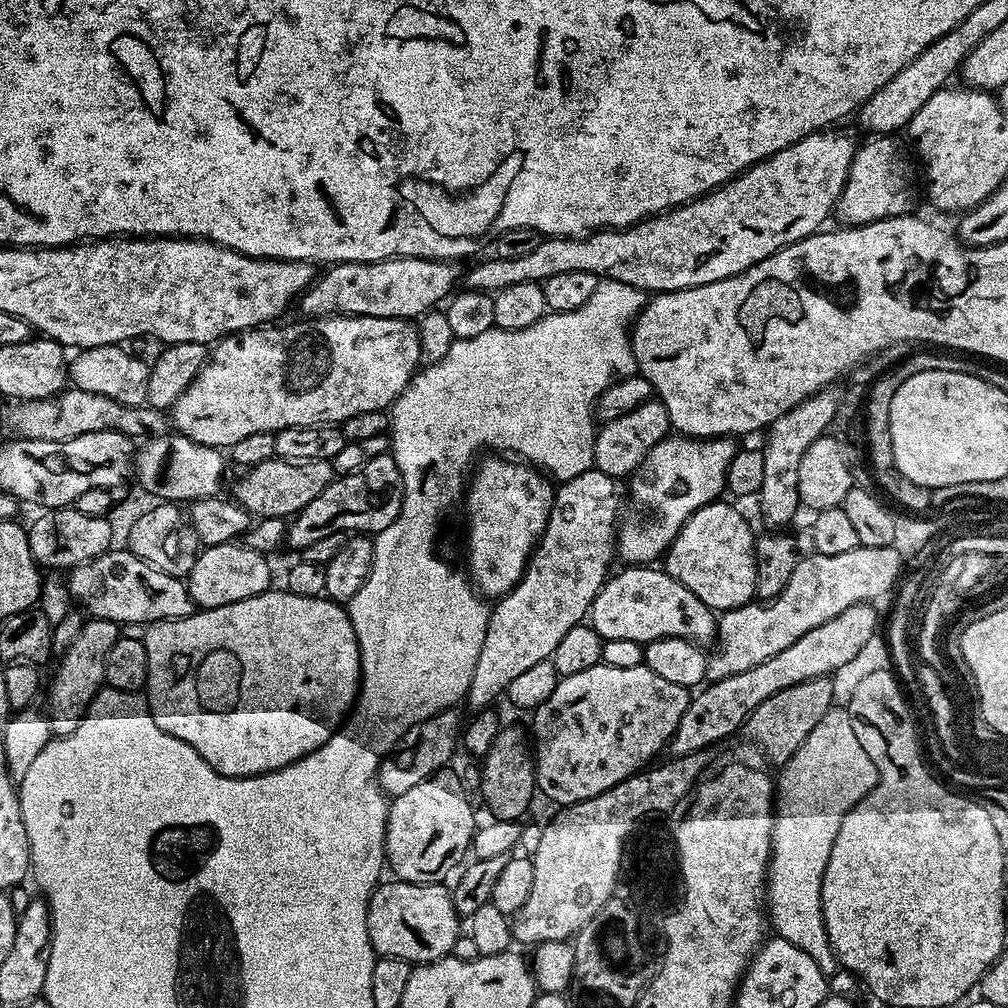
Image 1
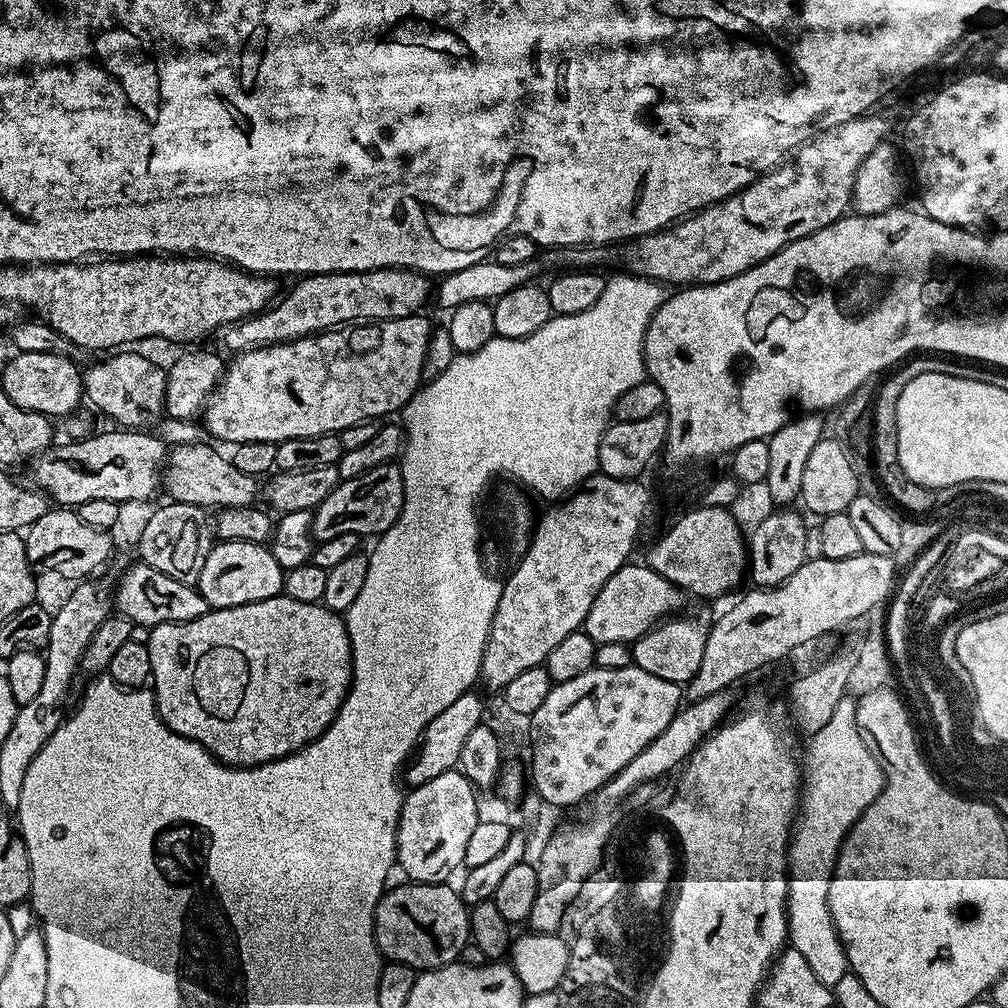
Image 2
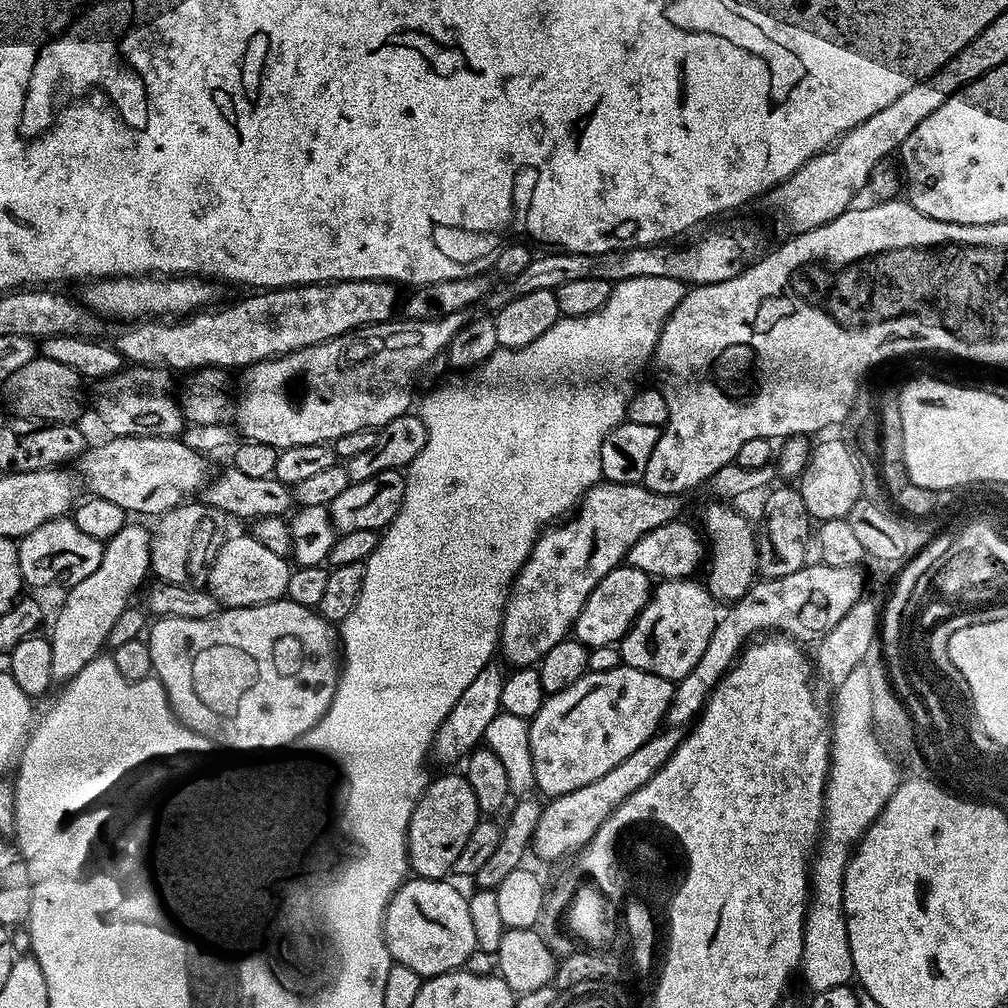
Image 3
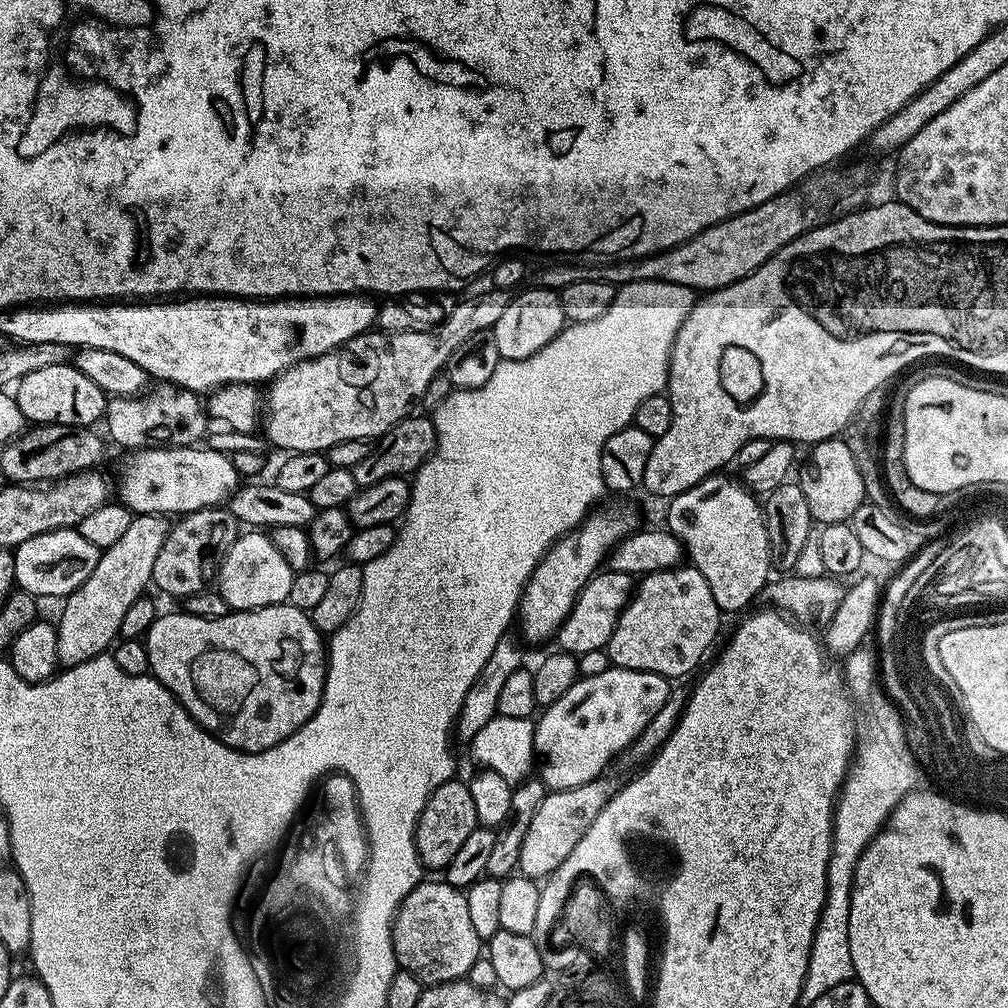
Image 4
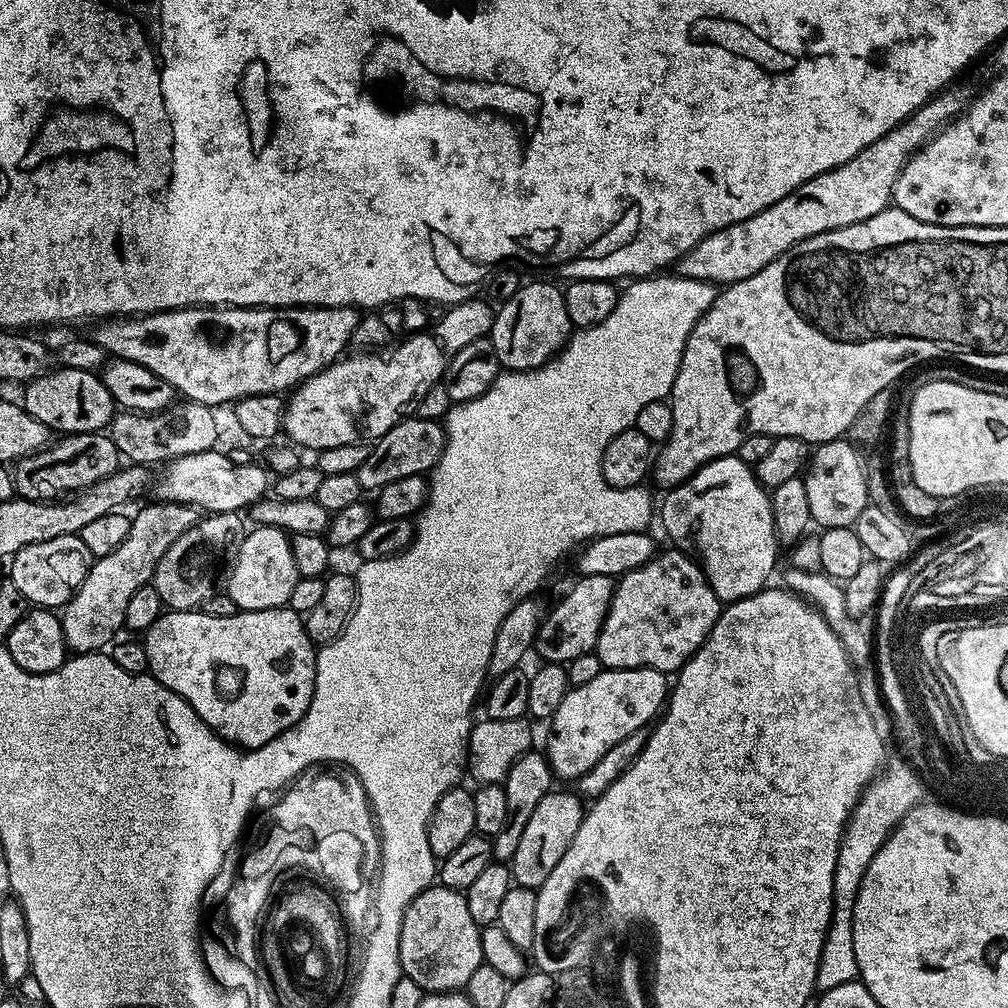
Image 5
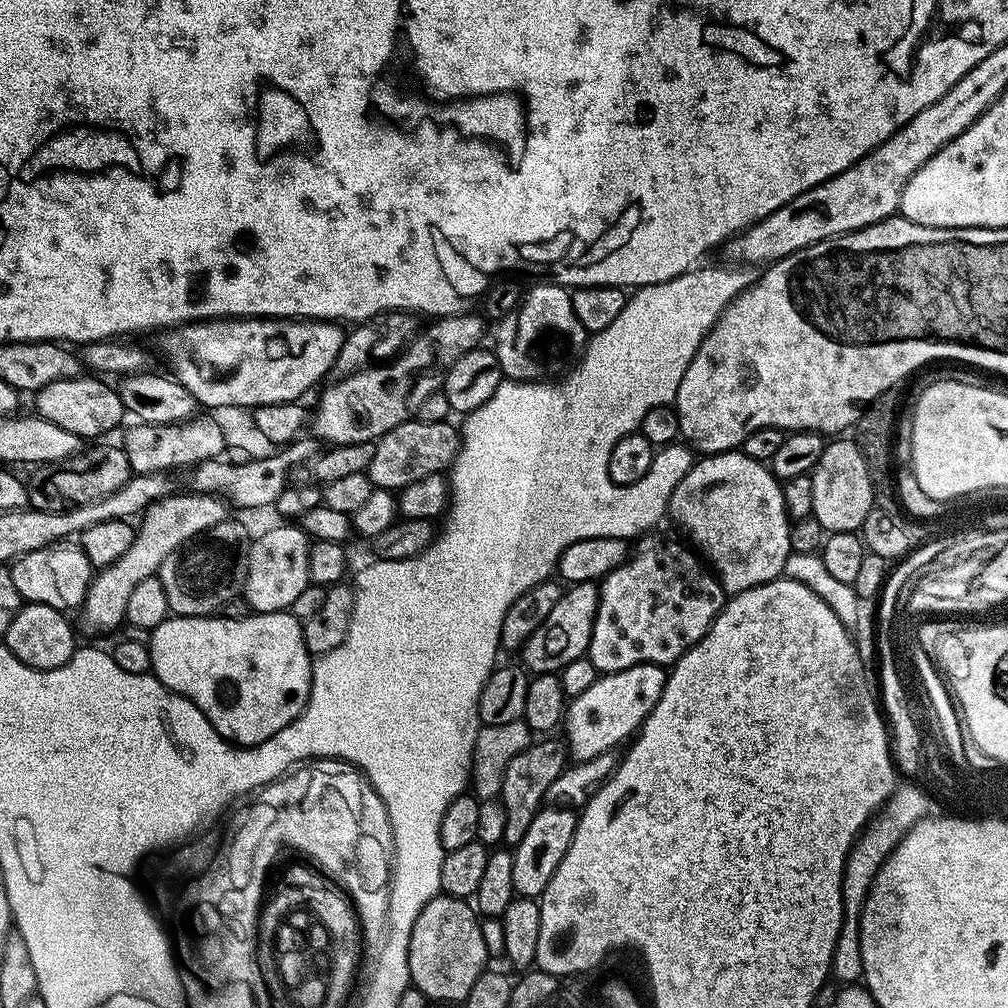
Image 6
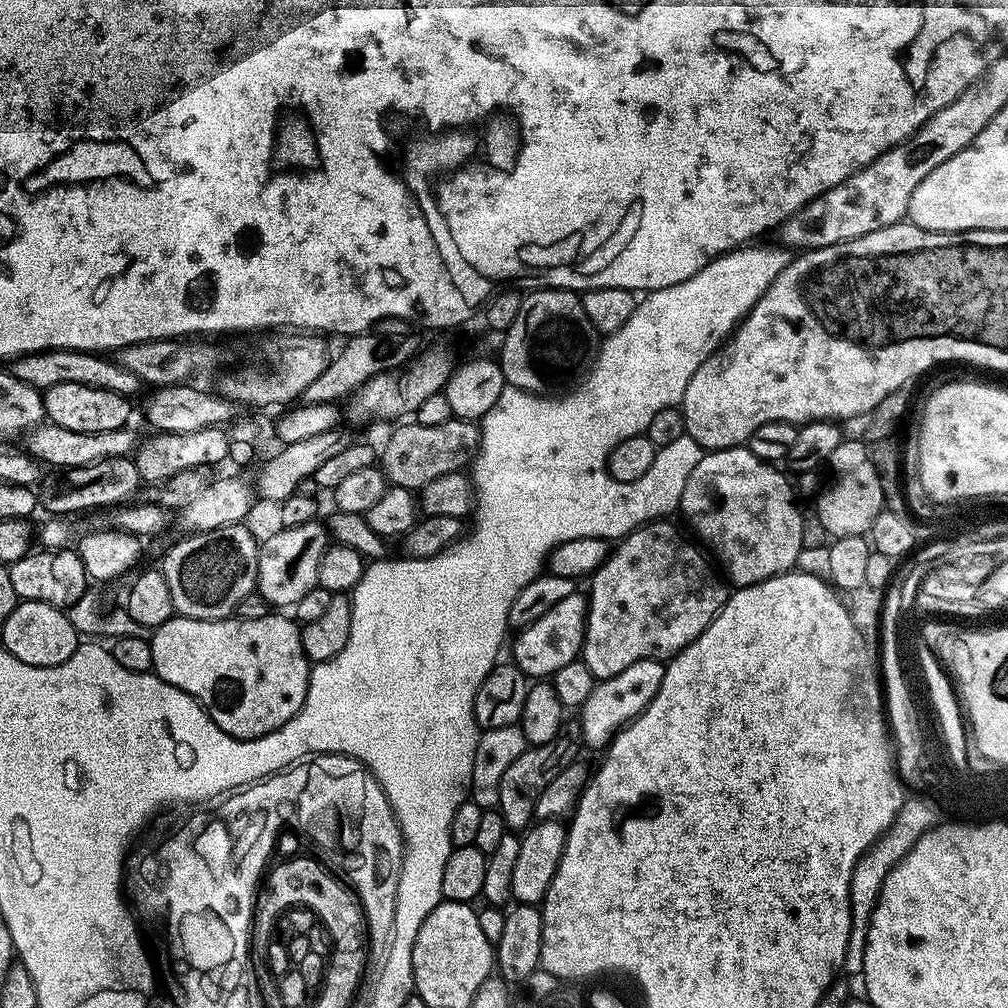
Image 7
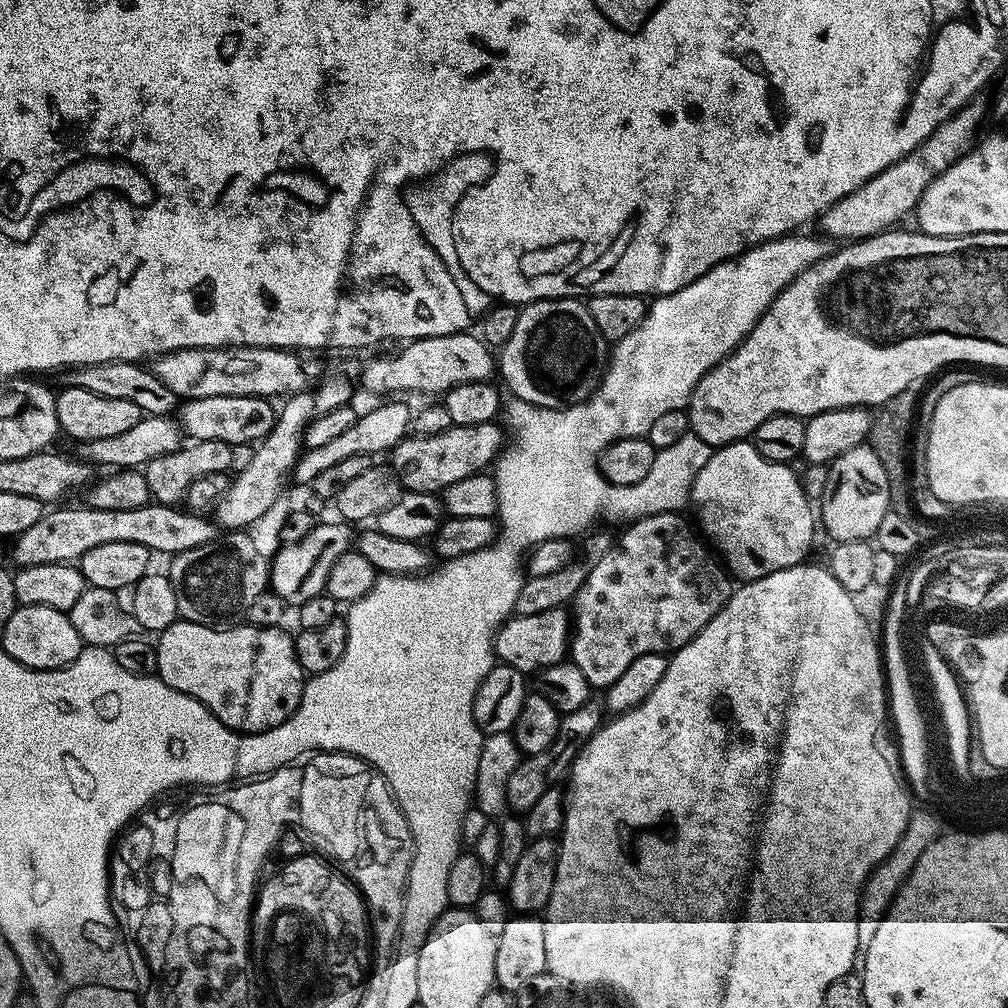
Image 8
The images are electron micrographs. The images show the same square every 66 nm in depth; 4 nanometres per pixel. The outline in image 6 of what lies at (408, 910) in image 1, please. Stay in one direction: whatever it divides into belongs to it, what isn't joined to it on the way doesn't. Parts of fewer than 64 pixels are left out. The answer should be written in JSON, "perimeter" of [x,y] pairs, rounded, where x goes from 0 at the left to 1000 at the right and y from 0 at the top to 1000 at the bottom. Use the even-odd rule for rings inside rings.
{"perimeter":[[[439,887],[431,890],[415,907],[407,927],[405,957],[408,979],[419,982],[419,986],[429,994],[460,994],[486,952],[476,916],[463,892]]]}

